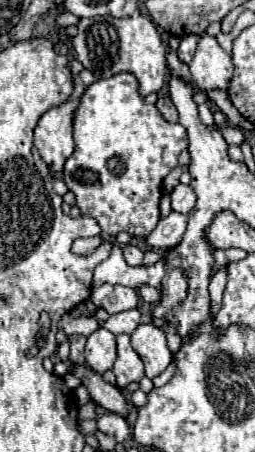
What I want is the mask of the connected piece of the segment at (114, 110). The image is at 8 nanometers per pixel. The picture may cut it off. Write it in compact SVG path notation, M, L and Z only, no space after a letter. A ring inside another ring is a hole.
M118 73L108 79L98 79L86 87L72 119L76 149L64 165L64 183L76 195L76 205L82 215L94 217L104 237L116 237L120 231L130 231L144 239L160 221L158 203L162 195L162 179L178 167L178 155L188 147L188 133L180 123L168 123L154 105L146 105L138 93L138 81L132 73Z

